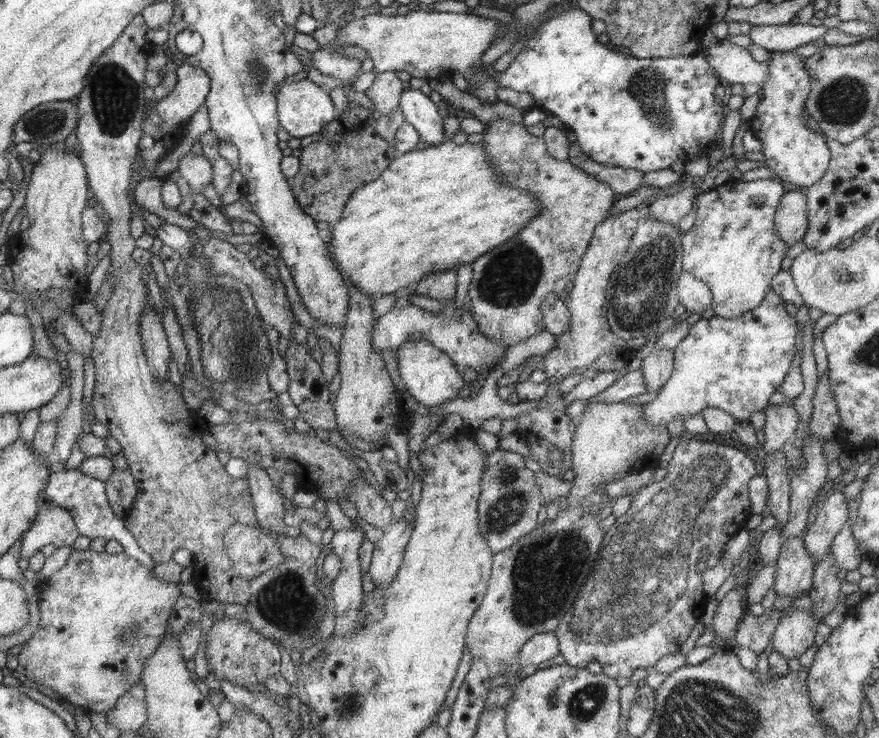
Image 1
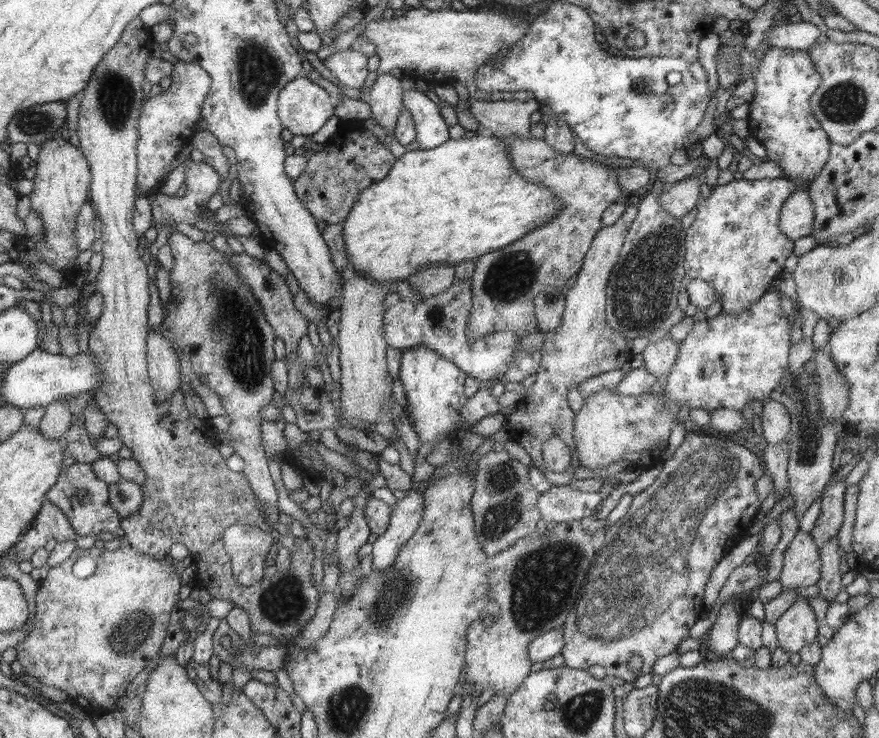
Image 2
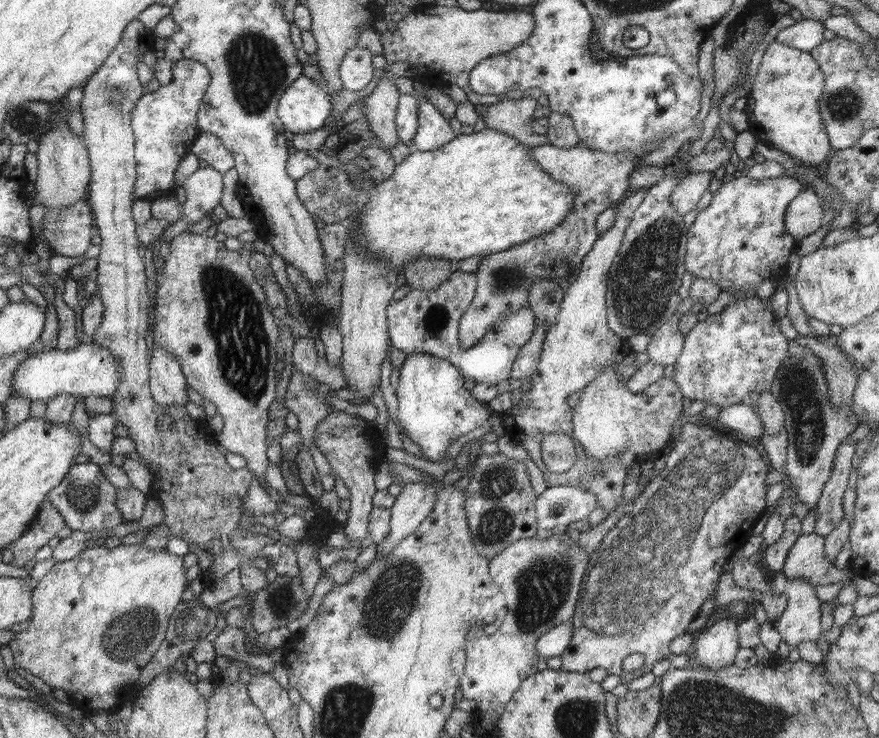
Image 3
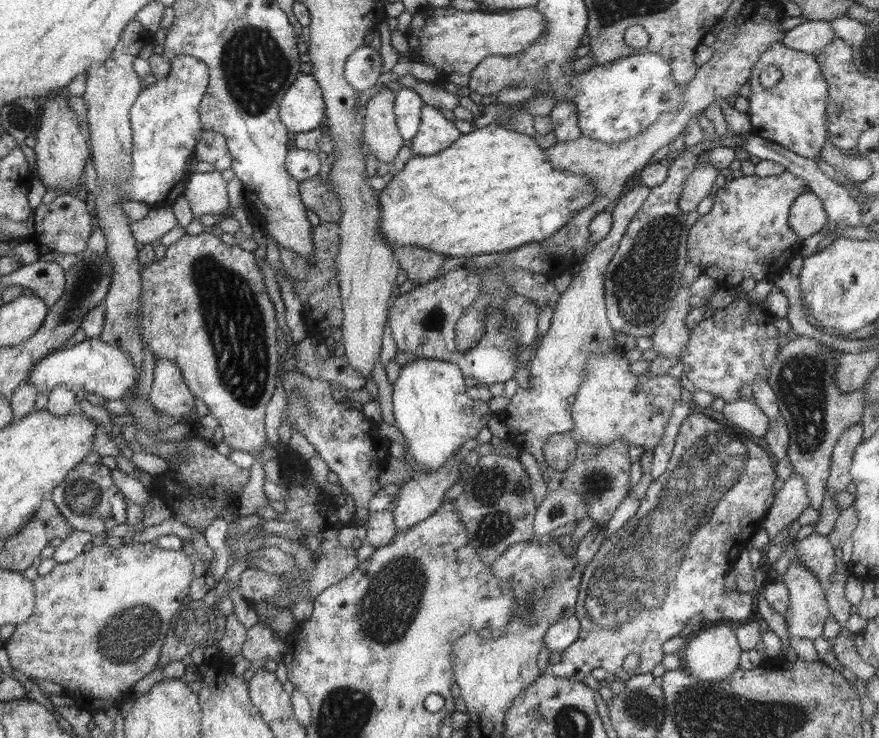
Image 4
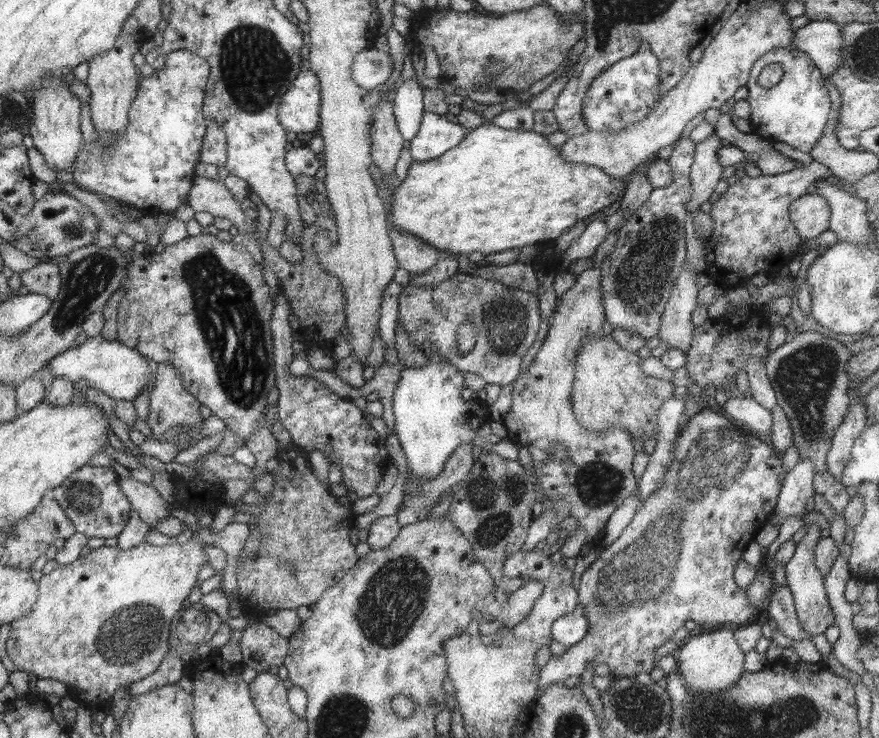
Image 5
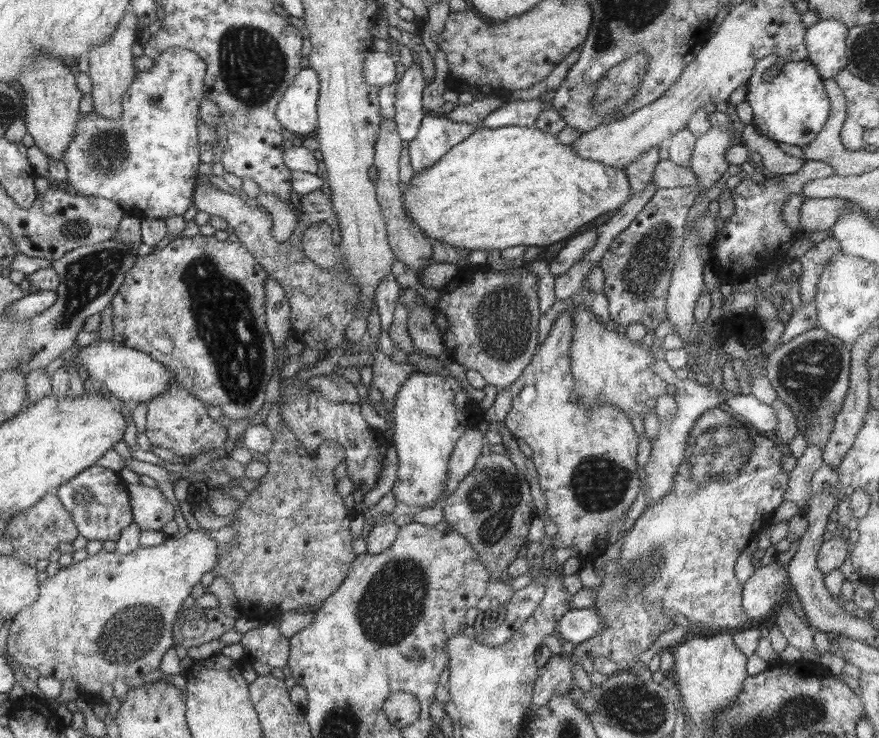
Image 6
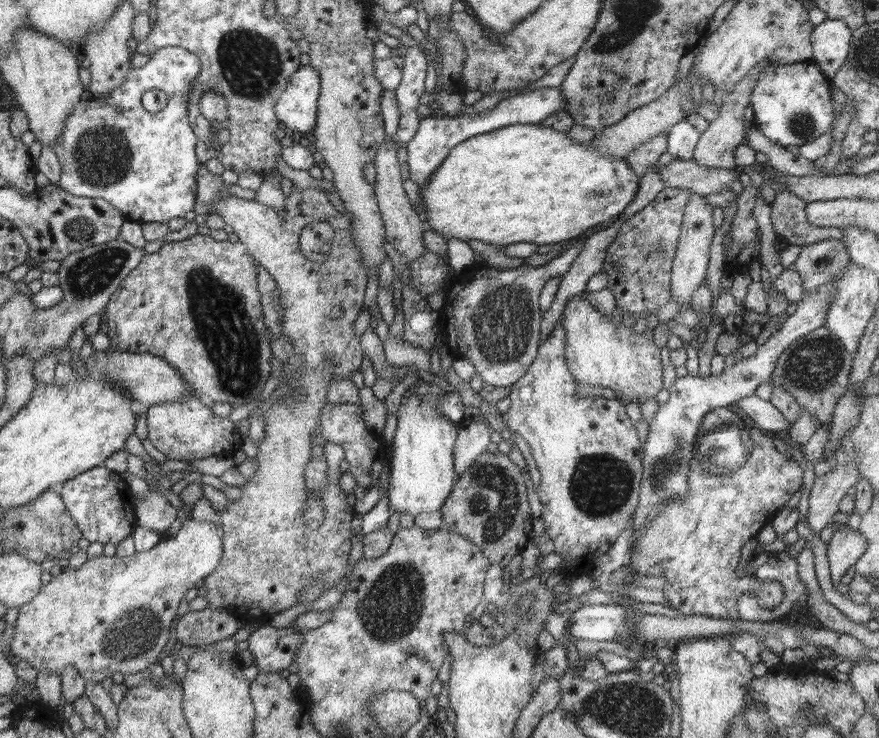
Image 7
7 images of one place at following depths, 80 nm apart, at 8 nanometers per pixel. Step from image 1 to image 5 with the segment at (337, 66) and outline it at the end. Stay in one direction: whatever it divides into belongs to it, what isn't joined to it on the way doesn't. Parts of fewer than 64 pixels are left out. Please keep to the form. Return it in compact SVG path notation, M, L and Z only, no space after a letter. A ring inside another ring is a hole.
M376 48L364 49L355 58L352 77L355 77L356 85L370 92L385 84L392 75L392 70L392 58L389 54Z

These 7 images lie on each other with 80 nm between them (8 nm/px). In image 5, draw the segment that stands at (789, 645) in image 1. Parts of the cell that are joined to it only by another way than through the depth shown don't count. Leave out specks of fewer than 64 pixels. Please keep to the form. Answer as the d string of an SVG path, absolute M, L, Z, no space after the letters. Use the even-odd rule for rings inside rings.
M808 524L807 534L802 538L800 543L796 545L796 552L790 562L786 564L786 581L788 581L788 587L793 595L793 602L798 614L798 619L802 622L802 629L804 629L810 638L817 634L822 634L829 626L834 625L834 613L832 613L832 607L828 601L828 596L823 584L824 577L816 569L814 561L814 548L816 548L816 542L821 537L821 530L818 525Z

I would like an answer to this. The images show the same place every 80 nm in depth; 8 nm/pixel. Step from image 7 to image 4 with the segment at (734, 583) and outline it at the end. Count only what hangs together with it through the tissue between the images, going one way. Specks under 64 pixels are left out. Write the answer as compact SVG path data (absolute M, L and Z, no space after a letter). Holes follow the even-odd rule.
M710 409L694 410L680 427L668 468L650 484L646 496L640 500L636 514L616 534L612 534L608 540L605 540L600 546L600 550L596 552L596 556L589 564L586 564L583 576L580 576L580 586L578 586L579 600L576 600L577 606L574 606L574 614L572 614L580 623L579 635L571 645L563 650L560 662L554 665L549 663L544 676L560 676L560 678L574 678L574 680L583 681L595 668L604 668L609 676L614 675L618 680L627 682L636 675L652 673L654 667L663 662L665 654L662 651L664 648L662 644L670 638L678 636L686 628L688 620L694 618L696 614L702 614L704 624L712 624L718 620L719 622L721 620L746 622L749 620L749 615L752 618L752 604L755 595L742 593L739 590L732 592L732 594L726 594L724 592L724 578L732 570L732 564L736 564L738 554L749 548L750 541L754 538L754 532L762 528L760 522L764 520L764 516L767 516L768 508L775 503L772 492L774 492L776 475L778 474L774 474L774 458L770 456L770 452L766 452L764 448L750 442L749 435L730 426L721 415L714 414ZM628 654L638 654L641 658L641 664L632 672L626 672L622 668L623 660Z

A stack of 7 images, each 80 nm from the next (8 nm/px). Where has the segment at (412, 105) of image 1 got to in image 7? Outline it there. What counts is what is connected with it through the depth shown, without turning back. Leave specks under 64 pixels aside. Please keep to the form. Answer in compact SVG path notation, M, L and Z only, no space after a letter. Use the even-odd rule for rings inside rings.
M544 88L533 90L528 94L517 94L502 100L494 110L476 113L474 115L464 115L456 117L435 117L431 116L420 120L416 136L412 138L410 143L406 144L407 161L410 169L410 179L416 182L420 188L424 188L427 180L437 171L451 150L464 143L466 140L472 139L480 134L488 134L488 132L499 130L514 124L536 124L542 120L546 120L548 116L552 116L554 112L564 112L566 110L566 101L564 94L560 88Z

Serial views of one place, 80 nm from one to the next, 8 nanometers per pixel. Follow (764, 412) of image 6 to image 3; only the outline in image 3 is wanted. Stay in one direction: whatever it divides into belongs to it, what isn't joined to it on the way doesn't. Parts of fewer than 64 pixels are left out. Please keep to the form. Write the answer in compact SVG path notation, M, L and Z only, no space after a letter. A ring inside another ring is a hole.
M743 403L721 407L716 423L720 429L739 434L744 439L758 438L764 434L764 427L761 418L754 411L754 405Z

